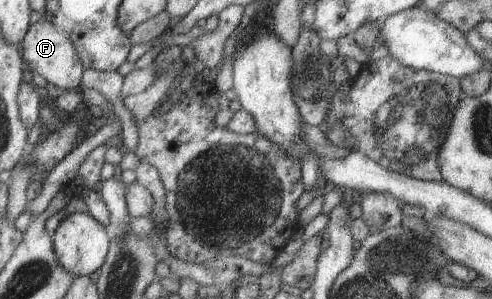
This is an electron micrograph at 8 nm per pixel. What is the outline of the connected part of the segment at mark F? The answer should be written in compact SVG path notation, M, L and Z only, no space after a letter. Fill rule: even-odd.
M40 19L31 24L20 44L21 57L24 65L32 72L40 74L47 82L51 82L56 88L73 89L81 82L83 66L80 63L77 52L72 42L64 31L60 31L50 21Z

